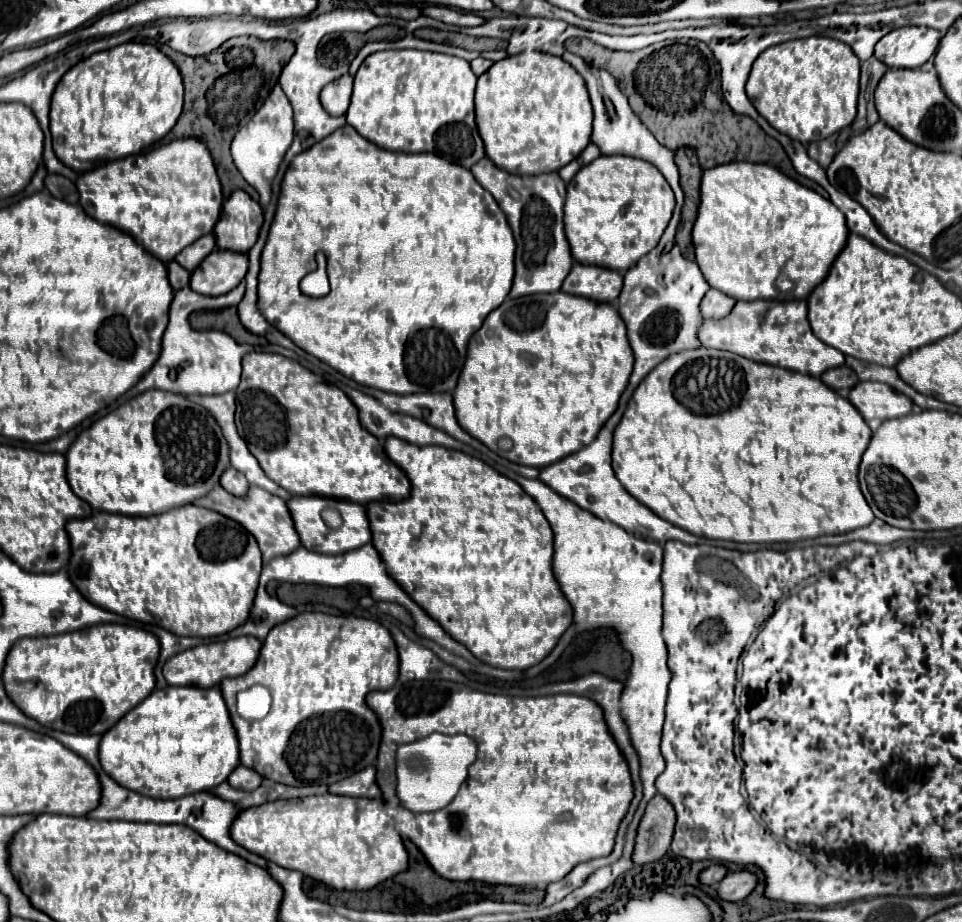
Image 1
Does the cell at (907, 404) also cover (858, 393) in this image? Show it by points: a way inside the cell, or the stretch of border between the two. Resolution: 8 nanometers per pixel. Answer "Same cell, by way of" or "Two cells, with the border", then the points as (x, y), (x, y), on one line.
Same cell, by way of (883, 397)

